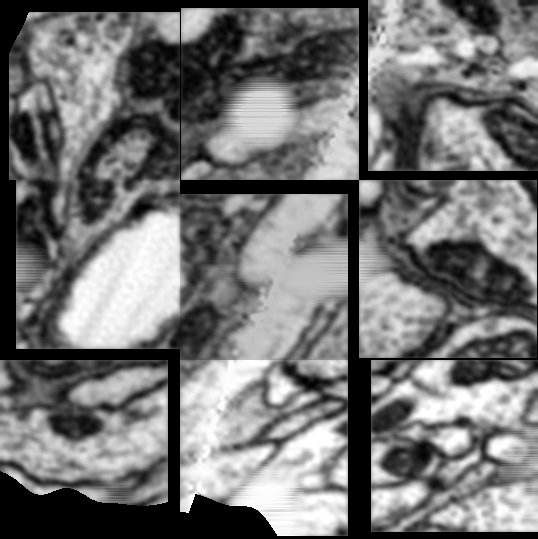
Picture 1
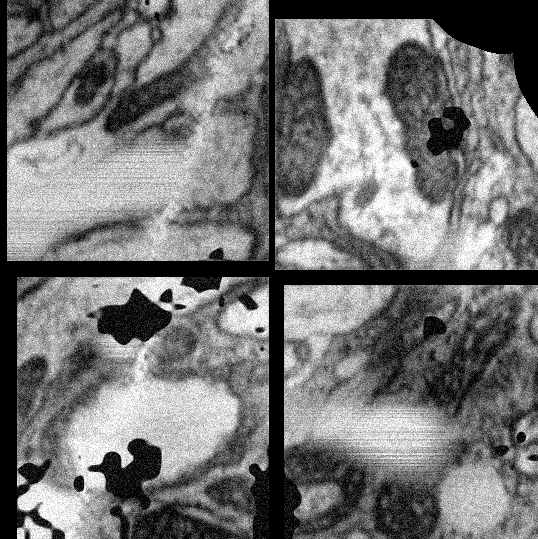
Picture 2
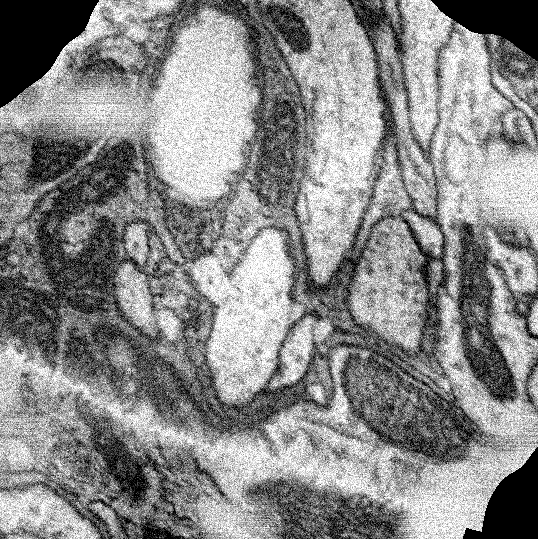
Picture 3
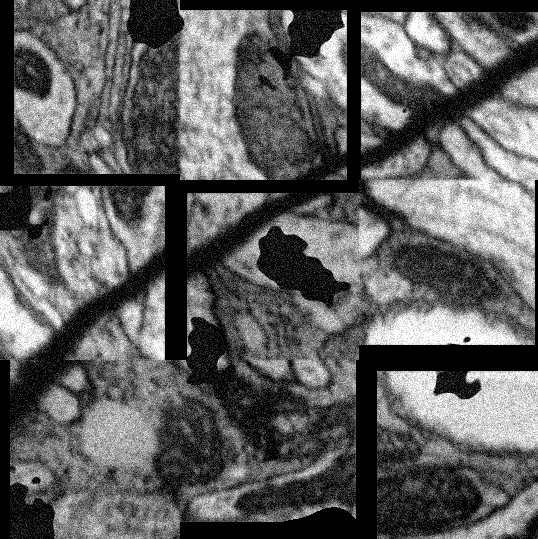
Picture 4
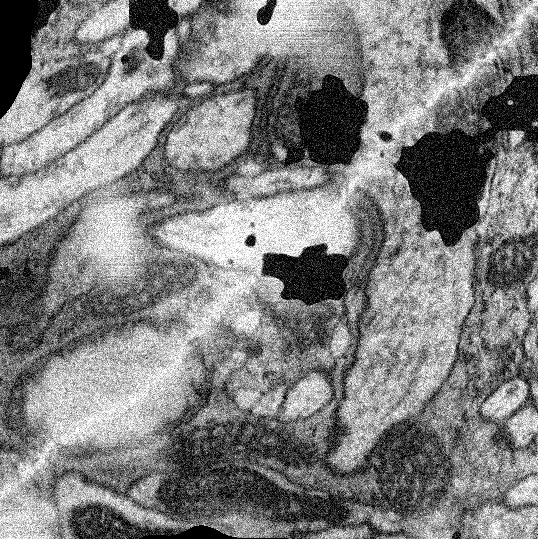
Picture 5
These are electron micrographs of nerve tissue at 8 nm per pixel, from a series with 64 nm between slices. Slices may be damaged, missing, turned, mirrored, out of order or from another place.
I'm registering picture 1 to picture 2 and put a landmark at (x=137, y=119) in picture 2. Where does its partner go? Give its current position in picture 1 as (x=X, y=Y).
(x=383, y=407)

